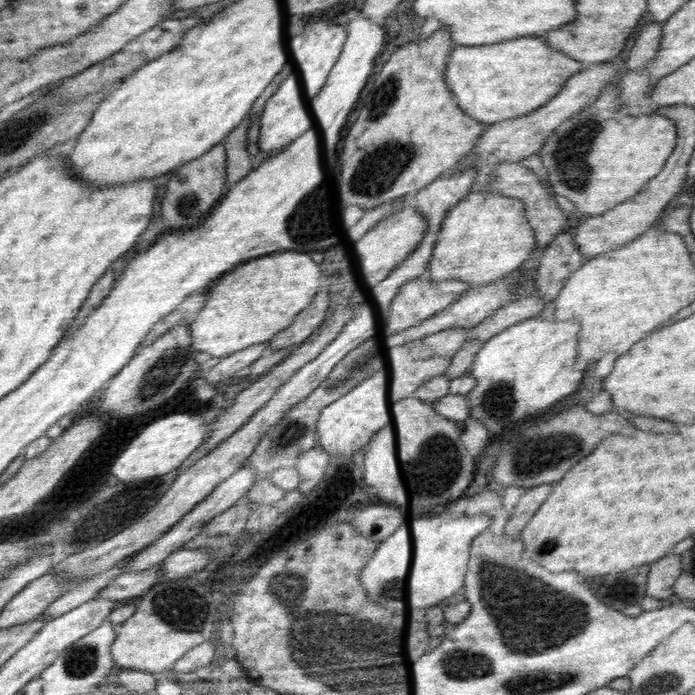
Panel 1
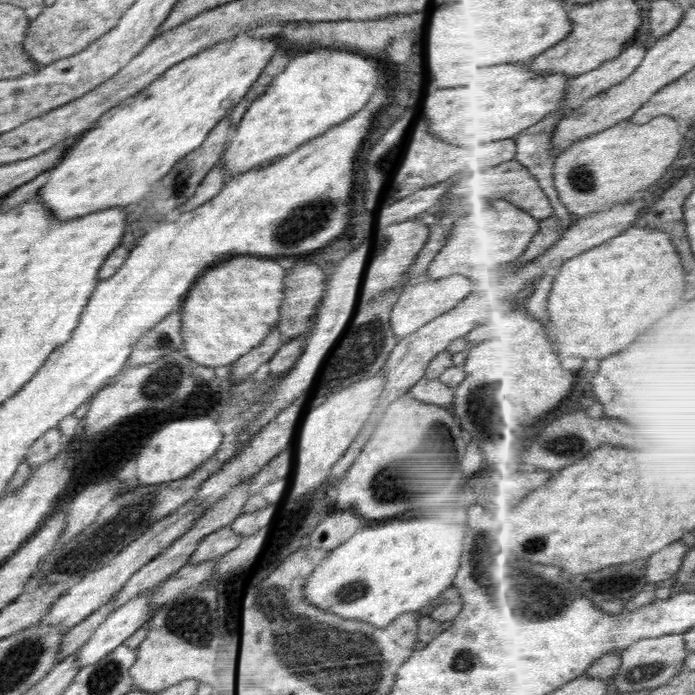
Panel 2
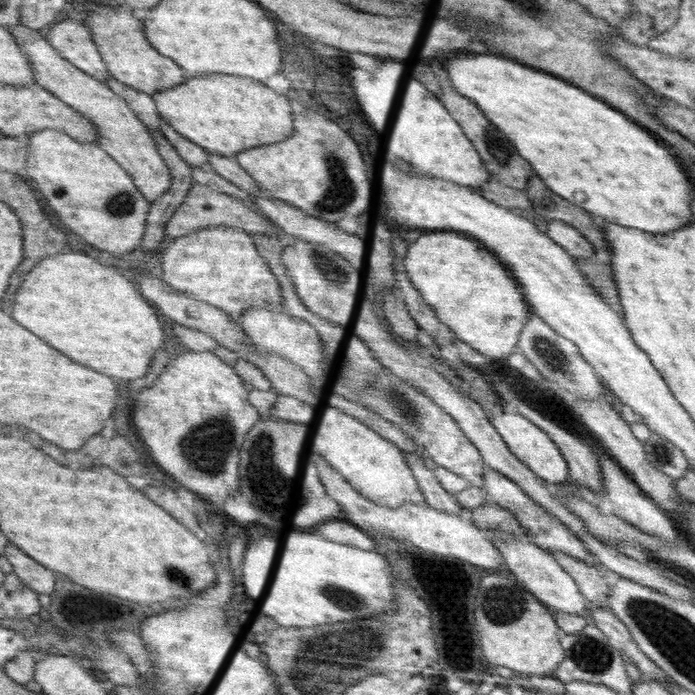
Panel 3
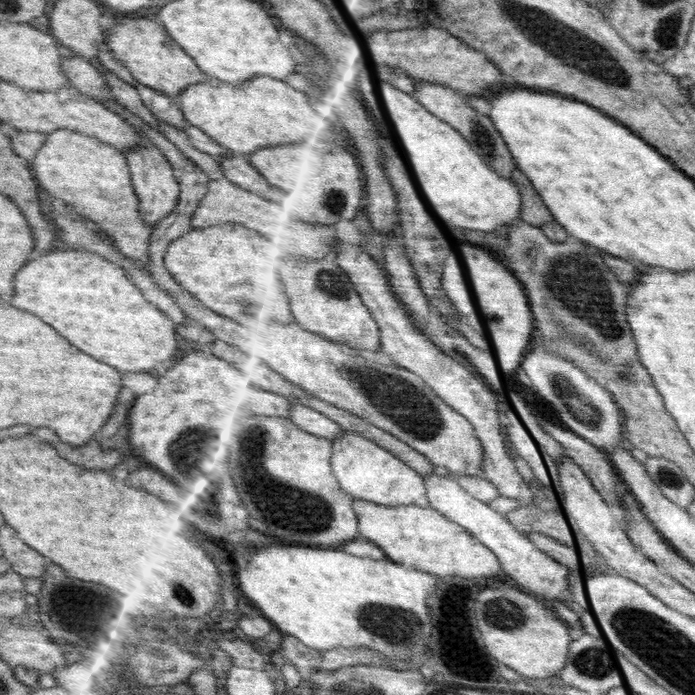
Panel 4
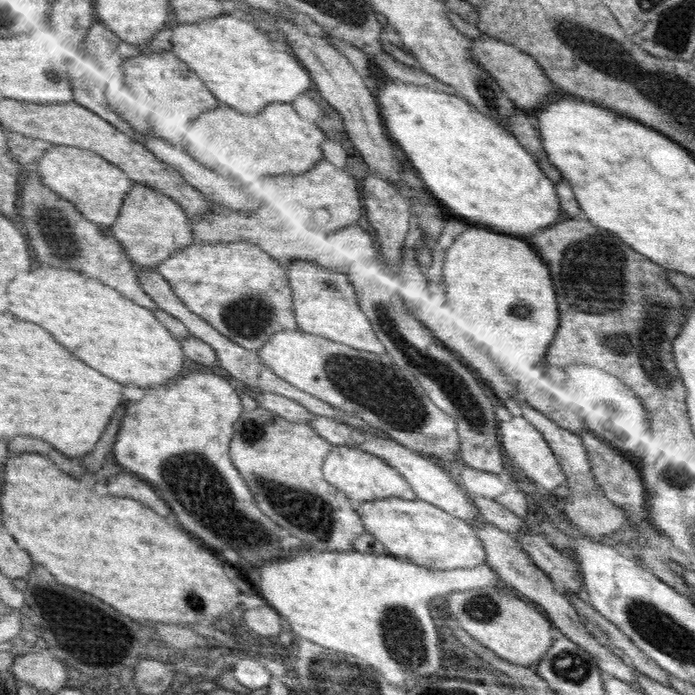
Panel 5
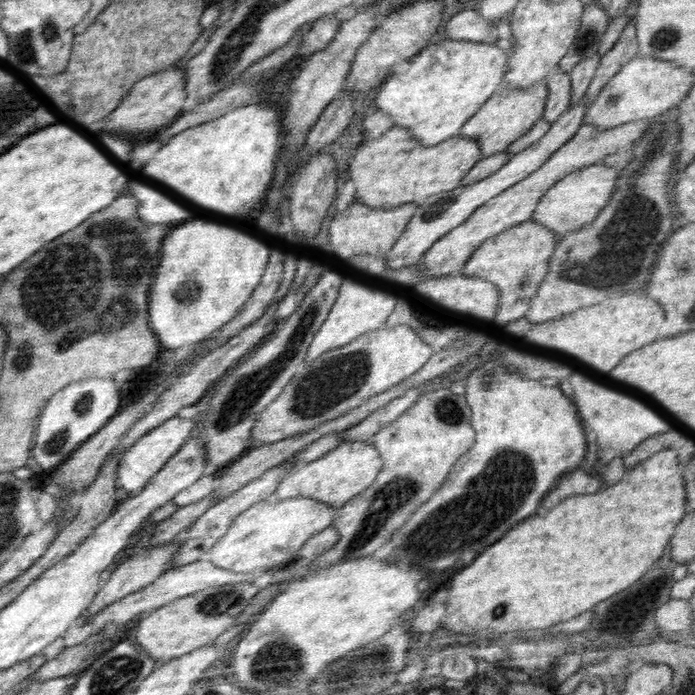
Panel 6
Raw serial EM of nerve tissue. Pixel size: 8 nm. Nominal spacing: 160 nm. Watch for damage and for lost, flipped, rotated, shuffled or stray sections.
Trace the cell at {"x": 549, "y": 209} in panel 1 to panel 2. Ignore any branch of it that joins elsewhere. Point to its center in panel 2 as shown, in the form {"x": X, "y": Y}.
{"x": 509, "y": 181}

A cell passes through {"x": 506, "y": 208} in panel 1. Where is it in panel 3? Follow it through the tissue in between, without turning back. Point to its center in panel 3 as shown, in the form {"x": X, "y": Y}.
{"x": 219, "y": 267}

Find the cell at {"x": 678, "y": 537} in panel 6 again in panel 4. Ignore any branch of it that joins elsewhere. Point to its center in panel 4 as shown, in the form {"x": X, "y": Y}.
{"x": 25, "y": 561}

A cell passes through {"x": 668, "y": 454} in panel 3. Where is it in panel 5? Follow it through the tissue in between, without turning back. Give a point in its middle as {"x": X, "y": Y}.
{"x": 673, "y": 509}

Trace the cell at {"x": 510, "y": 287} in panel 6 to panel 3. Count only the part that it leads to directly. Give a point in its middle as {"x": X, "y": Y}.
{"x": 124, "y": 137}

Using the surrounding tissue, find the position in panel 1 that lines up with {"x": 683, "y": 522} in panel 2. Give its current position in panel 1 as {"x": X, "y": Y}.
{"x": 683, "y": 530}

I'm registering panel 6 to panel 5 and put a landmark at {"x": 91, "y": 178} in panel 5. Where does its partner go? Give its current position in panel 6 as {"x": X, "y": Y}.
{"x": 587, "y": 192}

